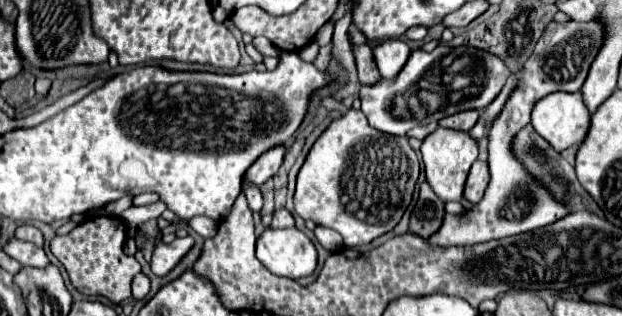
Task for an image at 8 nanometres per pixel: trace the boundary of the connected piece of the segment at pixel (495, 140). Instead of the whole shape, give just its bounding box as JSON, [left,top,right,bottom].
[431,22,603,246]

